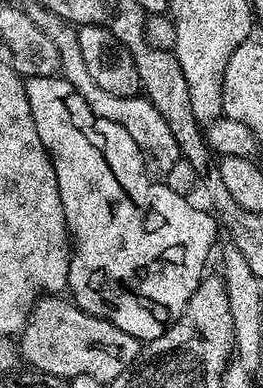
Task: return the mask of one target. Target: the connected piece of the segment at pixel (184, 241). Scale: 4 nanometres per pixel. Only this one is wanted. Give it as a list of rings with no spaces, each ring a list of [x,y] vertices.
[[[28,77],[25,92],[31,105],[31,117],[53,162],[63,201],[65,226],[68,227],[75,254],[69,261],[68,294],[72,302],[111,320],[123,333],[148,341],[163,337],[187,305],[193,290],[206,274],[205,262],[213,251],[219,223],[208,210],[200,211],[184,195],[175,193],[164,181],[152,179],[145,172],[146,156],[131,141],[131,133],[115,121],[98,119],[97,115],[73,86],[63,77]]]

